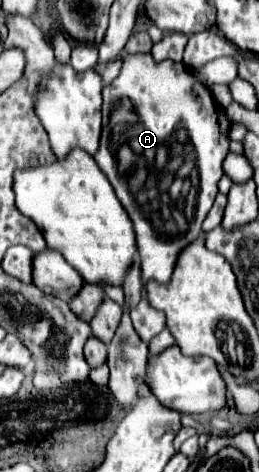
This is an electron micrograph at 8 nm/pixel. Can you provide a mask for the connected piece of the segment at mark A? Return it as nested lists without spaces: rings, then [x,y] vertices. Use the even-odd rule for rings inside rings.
[[[146,53],[146,55],[124,55],[124,65],[122,65],[122,71],[120,75],[108,85],[102,89],[102,97],[104,97],[104,105],[102,105],[102,139],[100,139],[100,149],[98,153],[94,155],[98,167],[106,173],[108,181],[112,183],[114,191],[116,191],[116,197],[120,199],[120,203],[124,205],[126,213],[130,215],[132,223],[134,223],[134,231],[136,231],[136,241],[138,241],[138,253],[140,253],[140,269],[142,269],[142,285],[146,285],[148,281],[156,281],[156,283],[168,283],[170,277],[172,277],[172,271],[174,271],[174,265],[178,261],[178,255],[180,251],[190,245],[202,231],[202,221],[206,219],[212,203],[214,203],[214,197],[218,193],[218,181],[220,177],[224,175],[222,171],[222,163],[224,163],[224,157],[228,155],[230,151],[230,119],[226,115],[226,109],[224,107],[218,107],[216,101],[212,99],[212,93],[208,87],[204,87],[200,81],[194,79],[194,75],[186,69],[184,63],[176,63],[176,61],[162,61],[162,63],[154,63],[152,55]],[[124,109],[128,109],[132,113],[130,115],[124,115]]]

